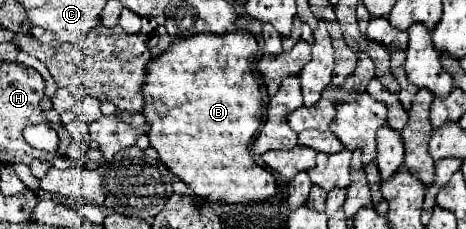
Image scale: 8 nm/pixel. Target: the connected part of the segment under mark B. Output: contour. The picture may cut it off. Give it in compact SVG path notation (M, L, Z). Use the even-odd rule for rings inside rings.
M235 29L227 35L192 35L183 41L174 39L167 51L149 63L143 85L143 113L151 125L147 137L163 163L165 157L175 157L171 165L165 163L167 169L203 201L257 203L267 201L277 193L277 181L273 173L257 165L251 155L253 141L263 121L263 93L253 67L259 59L257 55L257 39L243 29Z

